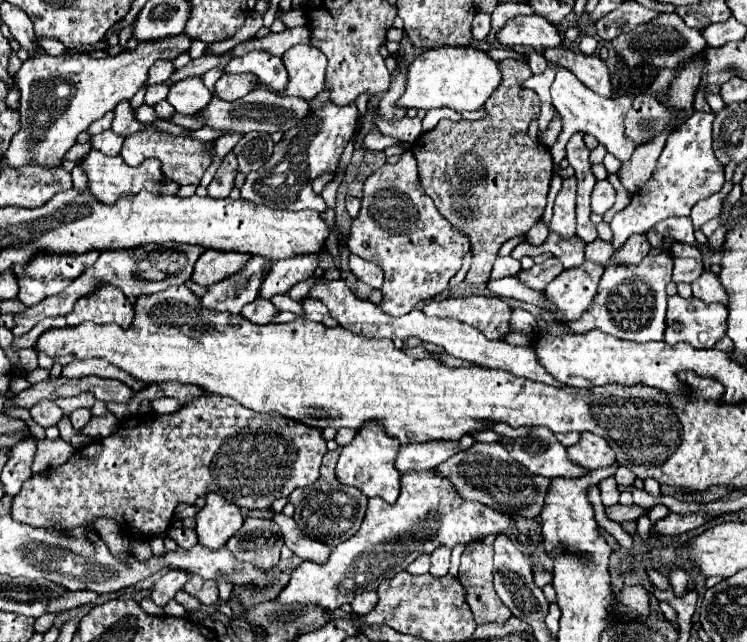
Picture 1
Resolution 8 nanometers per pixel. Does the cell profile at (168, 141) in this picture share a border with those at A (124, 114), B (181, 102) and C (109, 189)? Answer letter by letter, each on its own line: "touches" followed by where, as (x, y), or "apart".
A: touches (137, 131)
B: apart
C: touches (143, 161)

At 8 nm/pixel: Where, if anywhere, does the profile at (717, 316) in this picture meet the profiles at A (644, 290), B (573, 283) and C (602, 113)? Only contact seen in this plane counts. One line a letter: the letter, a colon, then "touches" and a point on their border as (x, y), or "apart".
A: touches (665, 318)
B: apart
C: apart

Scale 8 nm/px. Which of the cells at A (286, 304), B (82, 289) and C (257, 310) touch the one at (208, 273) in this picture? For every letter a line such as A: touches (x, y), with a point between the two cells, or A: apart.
A: apart
B: touches (195, 263)
C: apart

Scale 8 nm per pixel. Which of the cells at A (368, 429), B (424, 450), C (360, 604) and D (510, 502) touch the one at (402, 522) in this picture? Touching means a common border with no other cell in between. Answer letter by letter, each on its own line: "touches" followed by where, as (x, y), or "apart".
A: touches (384, 499)
B: touches (418, 470)
C: touches (360, 593)
D: touches (470, 499)

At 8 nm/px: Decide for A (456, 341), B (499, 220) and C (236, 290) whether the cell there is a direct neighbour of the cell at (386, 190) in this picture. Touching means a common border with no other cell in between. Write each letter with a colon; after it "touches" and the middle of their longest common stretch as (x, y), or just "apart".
A: touches (392, 315)
B: touches (435, 204)
C: apart

